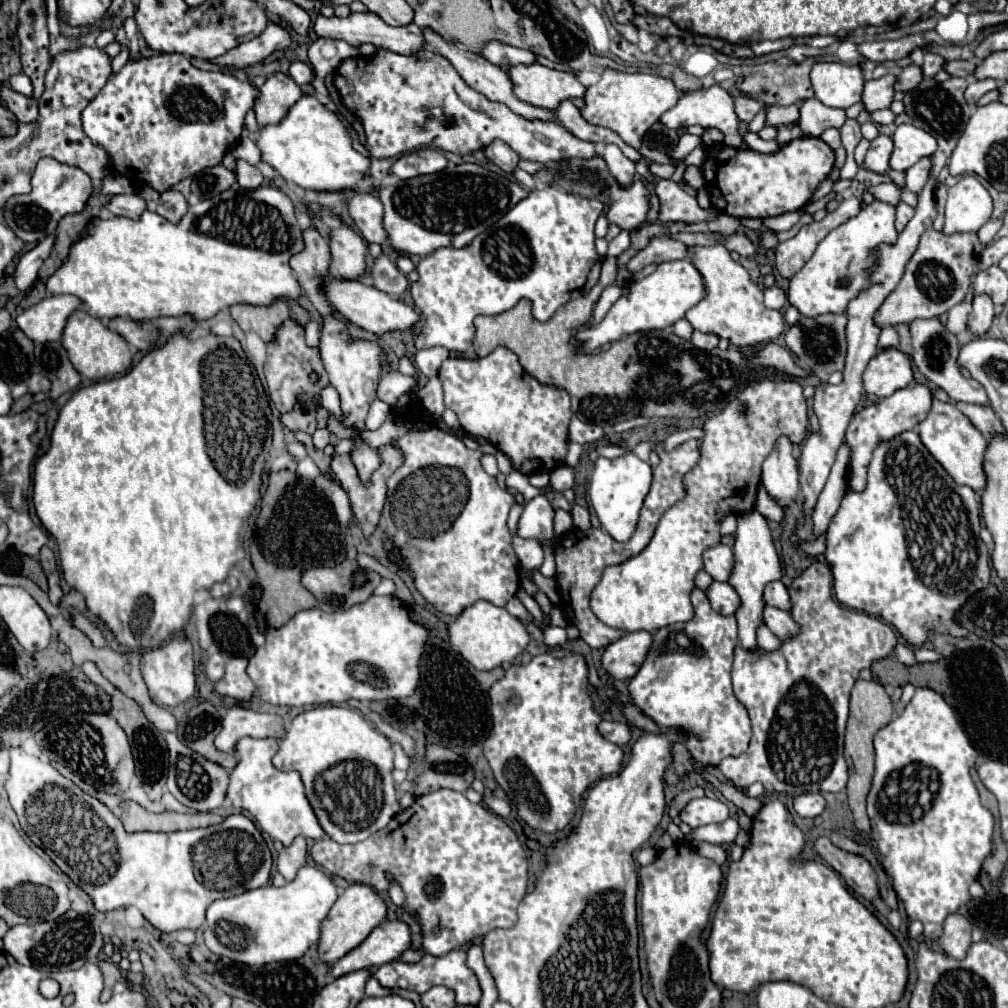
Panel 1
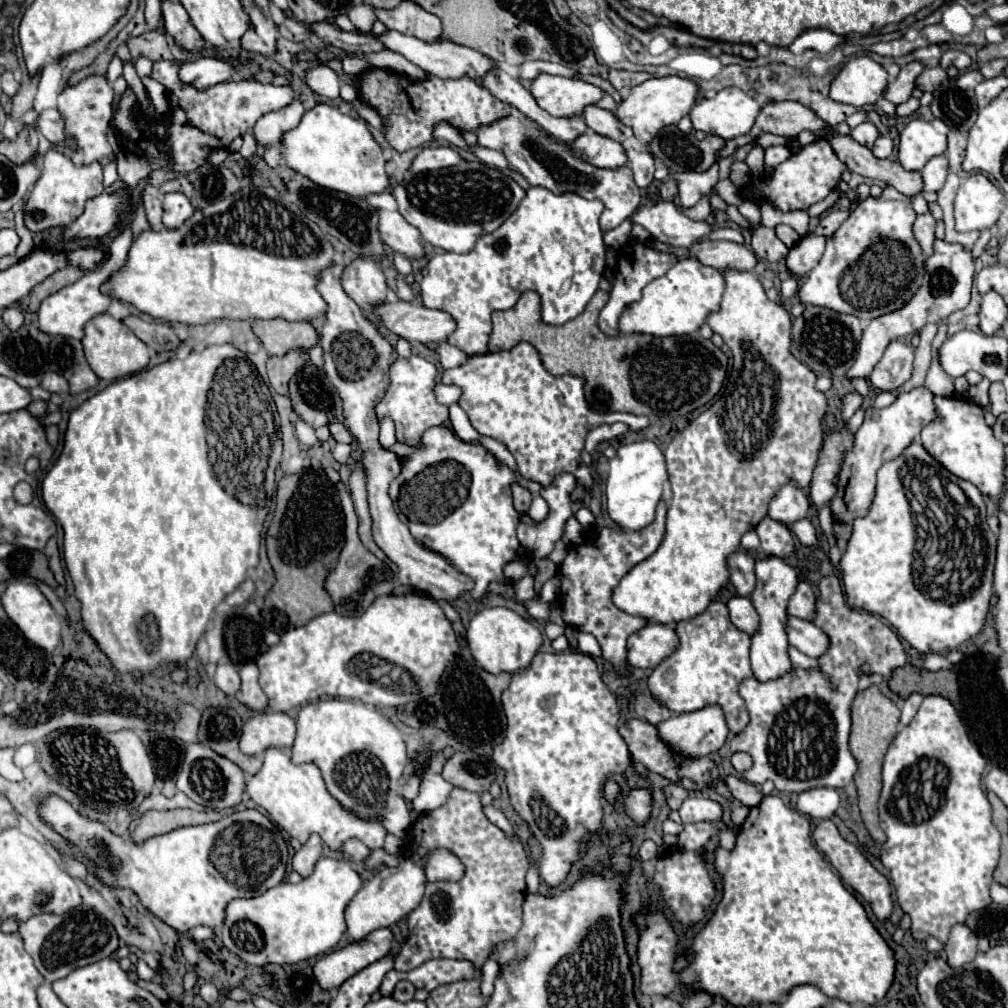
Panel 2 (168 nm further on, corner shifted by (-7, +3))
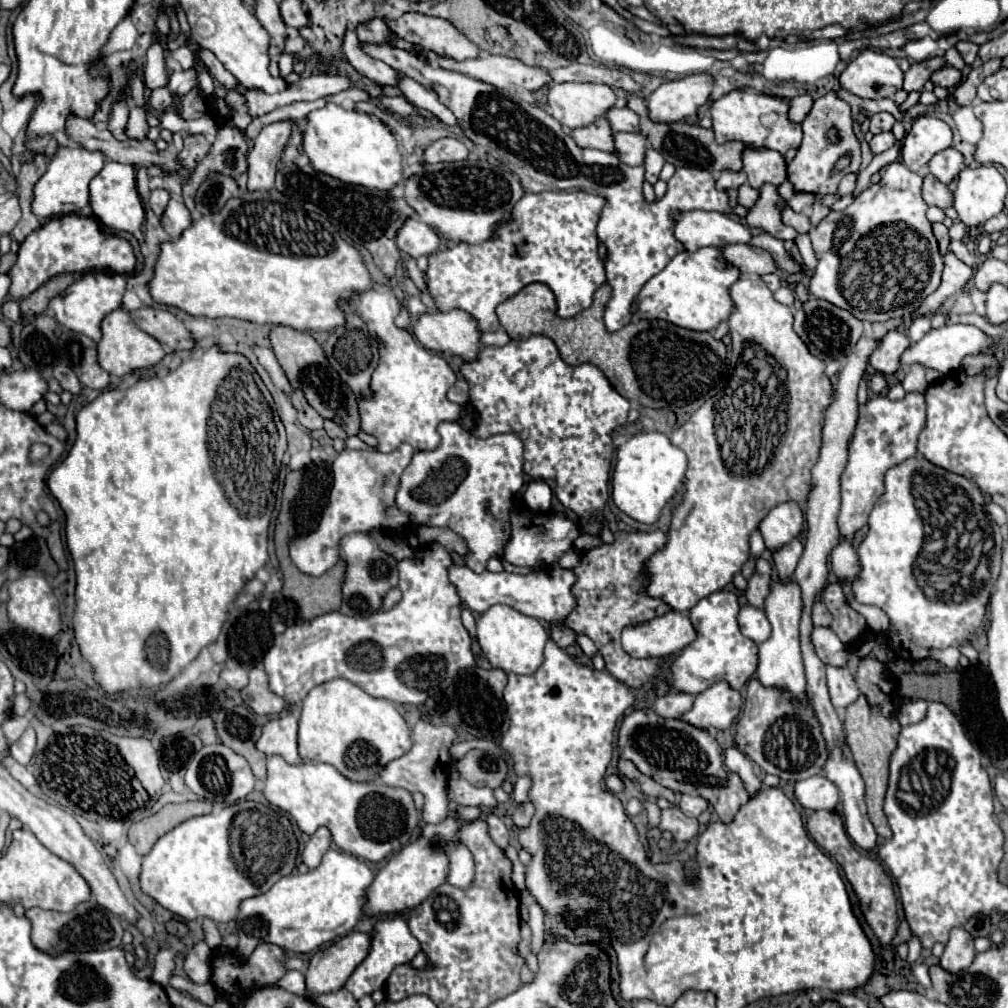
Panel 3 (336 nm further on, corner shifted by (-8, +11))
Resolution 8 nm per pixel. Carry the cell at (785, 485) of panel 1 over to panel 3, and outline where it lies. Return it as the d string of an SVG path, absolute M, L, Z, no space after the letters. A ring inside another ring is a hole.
M793 501L777 505L759 525L765 547L769 551L781 549L781 545L793 541L793 537L797 537L801 529L803 529L803 511Z

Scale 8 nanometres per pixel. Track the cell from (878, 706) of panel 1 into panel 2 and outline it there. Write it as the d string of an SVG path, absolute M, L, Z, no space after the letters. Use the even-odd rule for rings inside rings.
M872 685L856 695L856 699L852 703L852 733L850 733L850 751L852 751L854 759L858 761L858 771L854 775L854 783L858 787L858 805L860 805L864 825L866 825L868 833L872 835L872 839L878 843L886 841L886 835L884 835L882 827L878 825L878 807L876 807L880 789L882 789L880 771L882 771L882 759L888 749L888 743L898 733L898 721L900 721L900 711L898 711L896 703L892 699L888 699L876 685Z

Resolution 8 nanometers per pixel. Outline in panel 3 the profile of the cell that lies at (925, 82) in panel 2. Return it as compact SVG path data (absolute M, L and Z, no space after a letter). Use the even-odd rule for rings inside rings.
M949 65L943 67L943 69L939 69L939 71L935 71L933 77L931 77L931 81L933 81L935 85L947 87L947 89L957 87L957 85L961 83L961 79L963 79L963 73L961 73L959 69L955 69L955 67L949 67Z

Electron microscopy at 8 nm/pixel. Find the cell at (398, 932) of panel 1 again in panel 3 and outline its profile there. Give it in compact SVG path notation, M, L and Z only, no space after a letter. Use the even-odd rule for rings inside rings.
M349 933L335 943L319 949L307 967L305 985L309 999L319 997L321 993L333 993L343 987L353 969L369 953L369 935L367 933Z

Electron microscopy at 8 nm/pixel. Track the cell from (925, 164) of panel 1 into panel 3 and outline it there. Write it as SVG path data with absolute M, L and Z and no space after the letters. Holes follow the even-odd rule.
M945 149L941 153L937 153L931 161L929 161L929 171L945 185L949 185L959 173L961 169L965 169L963 163L963 155L957 149Z

